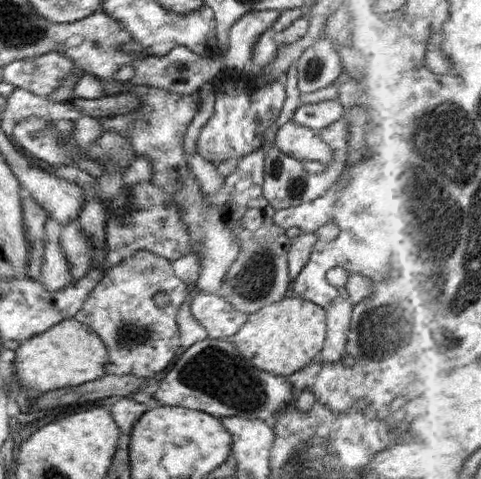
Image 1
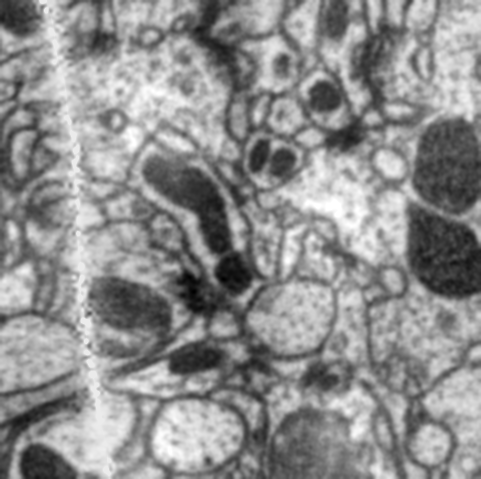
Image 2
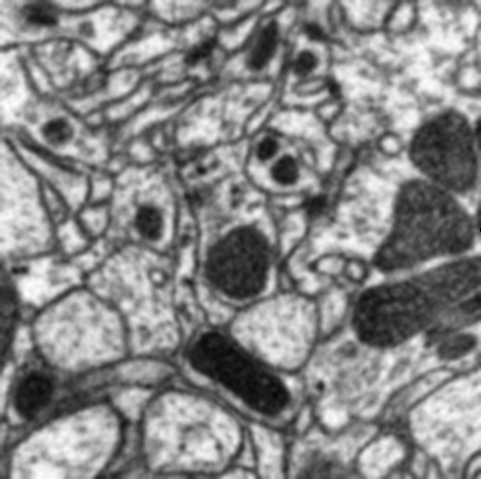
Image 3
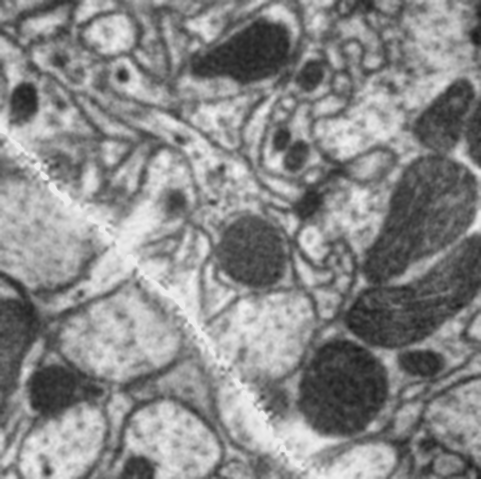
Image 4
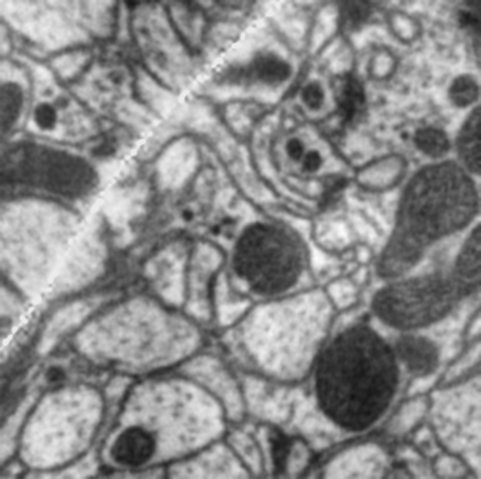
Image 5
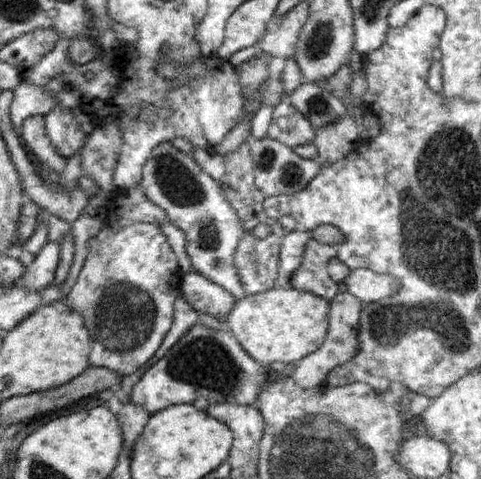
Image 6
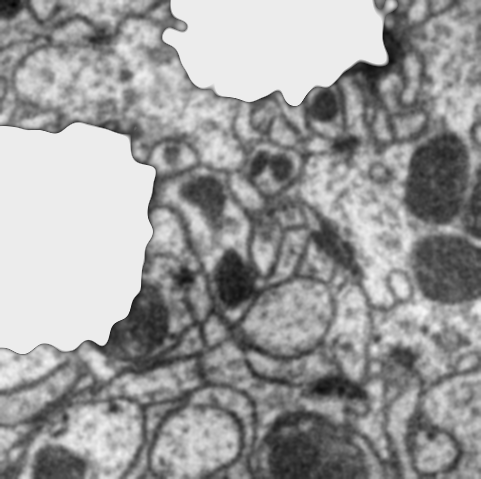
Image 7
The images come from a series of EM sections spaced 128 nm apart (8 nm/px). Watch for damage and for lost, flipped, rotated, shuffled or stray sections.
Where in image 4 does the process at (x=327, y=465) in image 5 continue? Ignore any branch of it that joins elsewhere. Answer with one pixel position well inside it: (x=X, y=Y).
(x=361, y=468)

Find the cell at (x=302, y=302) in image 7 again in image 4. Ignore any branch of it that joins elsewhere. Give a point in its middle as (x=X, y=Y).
(x=273, y=333)

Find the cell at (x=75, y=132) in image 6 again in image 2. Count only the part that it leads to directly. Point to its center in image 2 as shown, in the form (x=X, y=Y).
(x=183, y=82)

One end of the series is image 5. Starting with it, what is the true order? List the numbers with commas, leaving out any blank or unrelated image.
5, 4, 3, 1, 6, 2, 7

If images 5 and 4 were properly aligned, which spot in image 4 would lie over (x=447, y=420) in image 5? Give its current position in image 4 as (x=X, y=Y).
(x=446, y=418)

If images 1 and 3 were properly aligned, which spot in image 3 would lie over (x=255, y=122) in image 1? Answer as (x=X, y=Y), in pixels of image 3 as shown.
(x=242, y=107)

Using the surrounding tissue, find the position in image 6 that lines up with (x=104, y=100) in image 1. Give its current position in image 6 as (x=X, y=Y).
(x=102, y=87)

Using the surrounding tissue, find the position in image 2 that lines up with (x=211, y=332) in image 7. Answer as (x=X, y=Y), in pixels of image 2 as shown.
(x=216, y=329)

